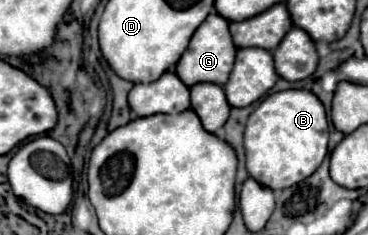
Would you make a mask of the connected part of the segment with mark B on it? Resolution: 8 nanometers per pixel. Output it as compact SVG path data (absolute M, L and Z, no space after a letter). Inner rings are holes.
M284 90L264 98L244 130L246 170L270 190L284 190L306 180L328 154L329 122L322 102L310 90Z

